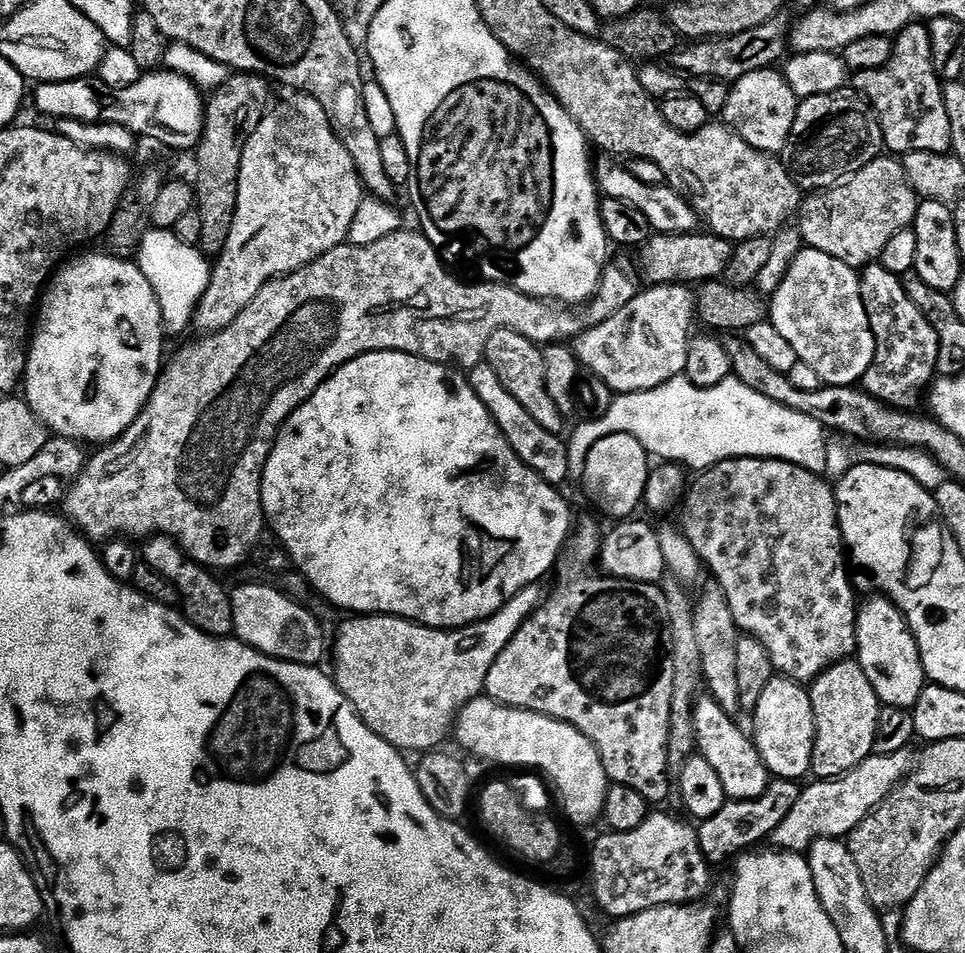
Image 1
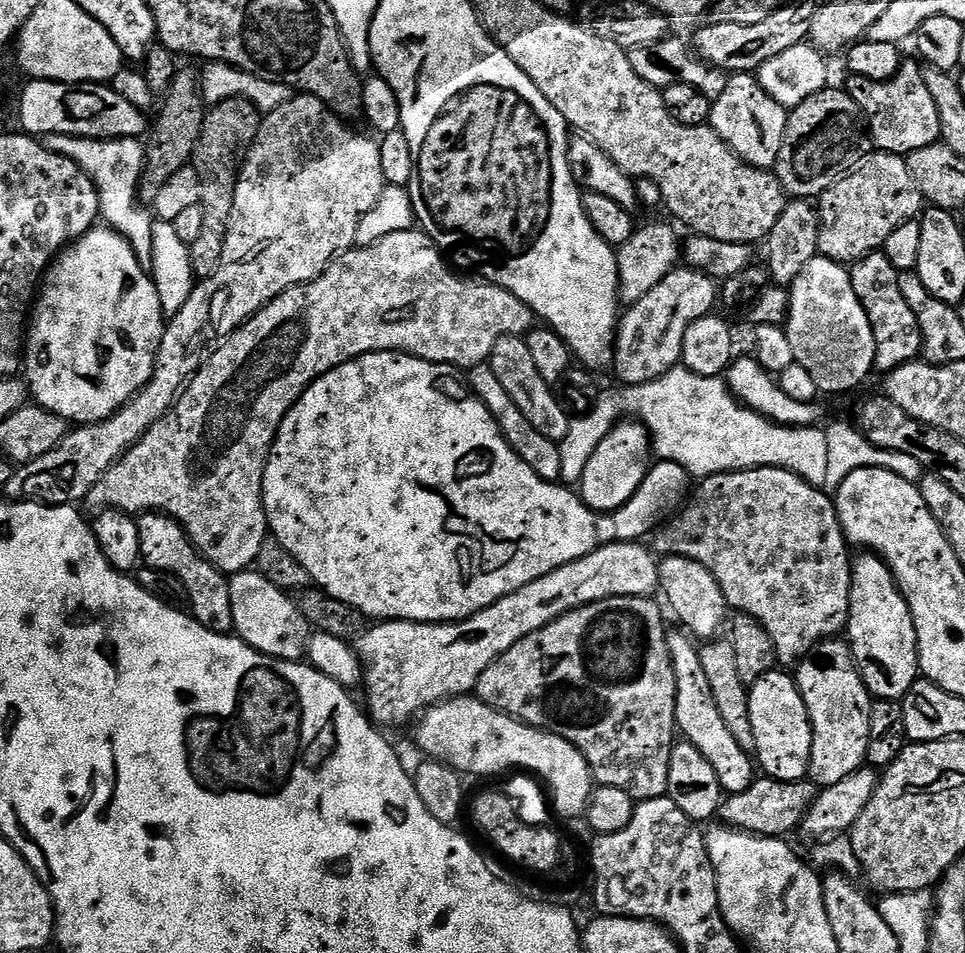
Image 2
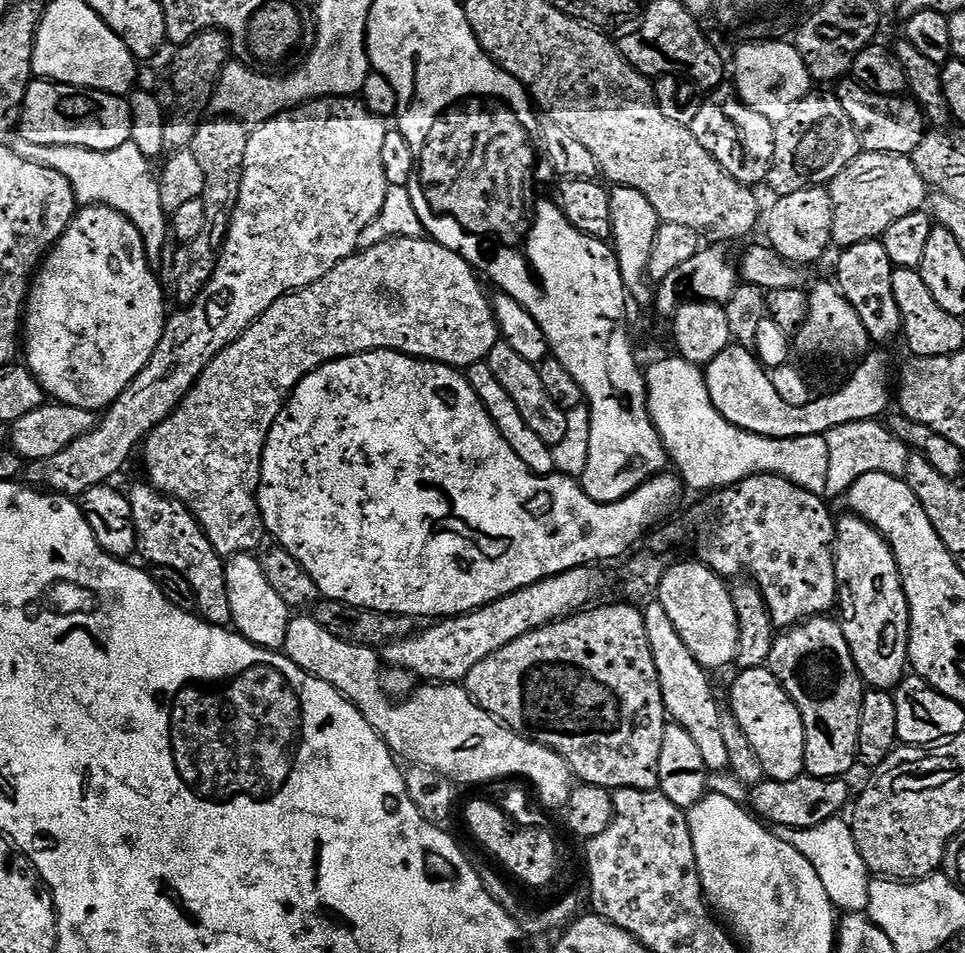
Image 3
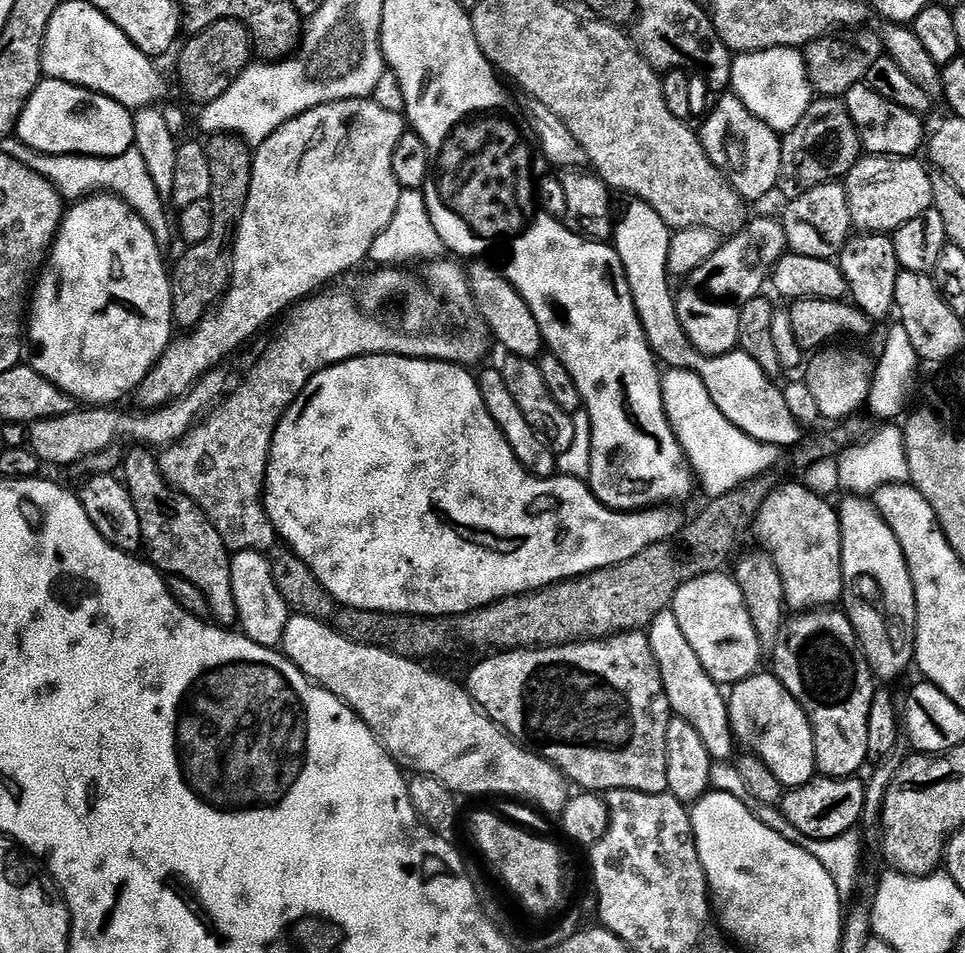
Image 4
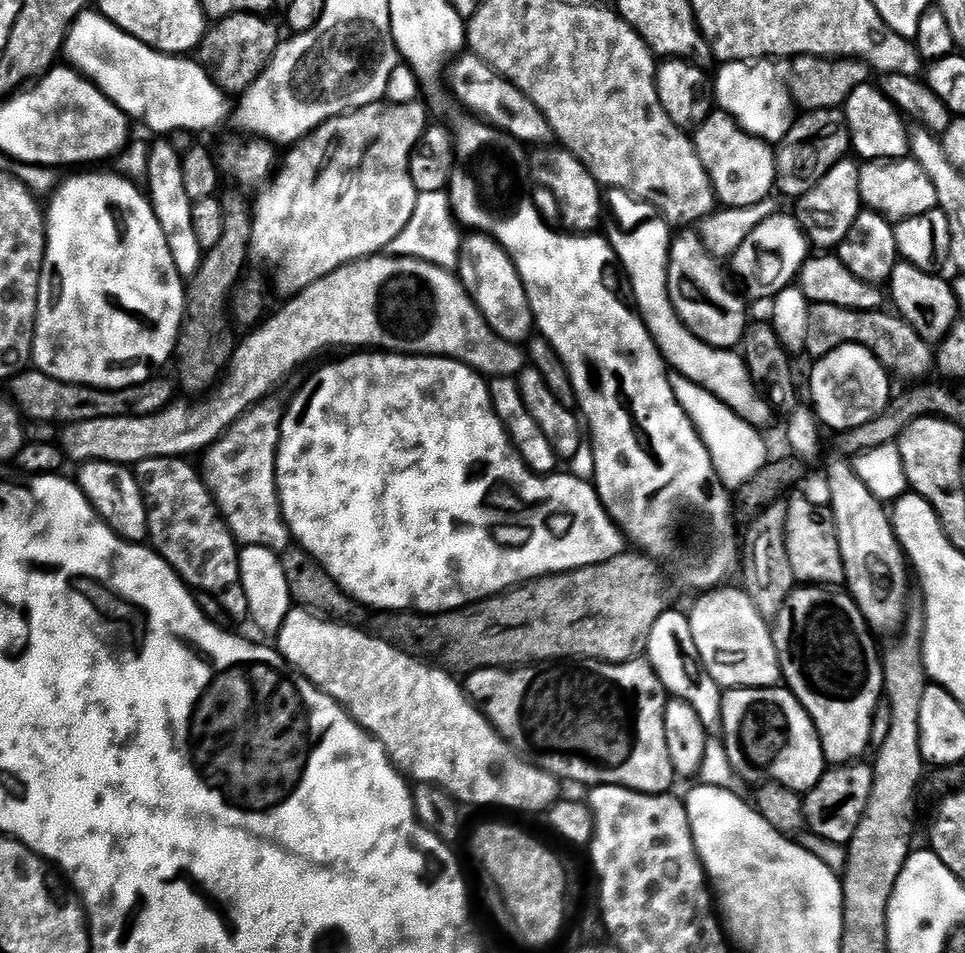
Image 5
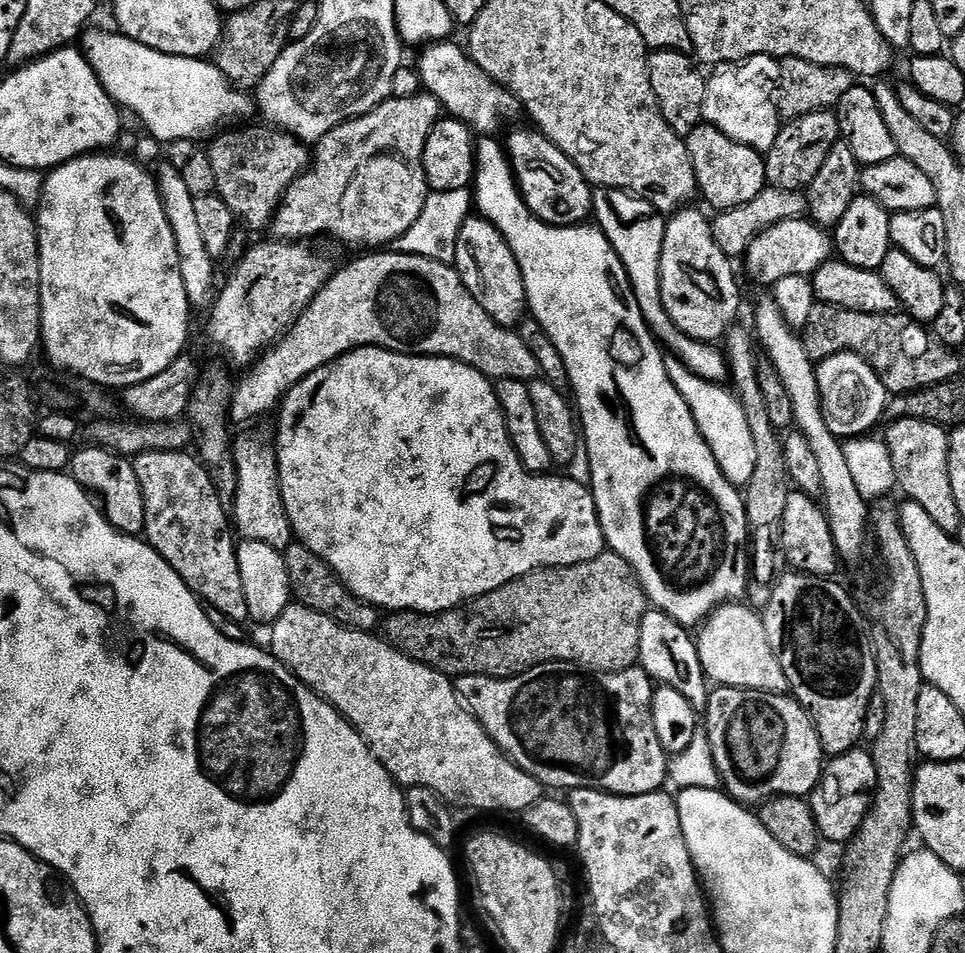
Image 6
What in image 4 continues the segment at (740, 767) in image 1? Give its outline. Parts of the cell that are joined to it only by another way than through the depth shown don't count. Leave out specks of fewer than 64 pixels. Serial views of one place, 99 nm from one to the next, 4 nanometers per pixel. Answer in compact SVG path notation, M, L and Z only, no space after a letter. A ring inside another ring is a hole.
M669 608L656 615L649 625L648 633L673 713L695 726L713 759L729 759L736 740L729 722L727 697L725 693L722 694L723 689L703 668L694 648L690 646L686 635L682 632L674 611Z

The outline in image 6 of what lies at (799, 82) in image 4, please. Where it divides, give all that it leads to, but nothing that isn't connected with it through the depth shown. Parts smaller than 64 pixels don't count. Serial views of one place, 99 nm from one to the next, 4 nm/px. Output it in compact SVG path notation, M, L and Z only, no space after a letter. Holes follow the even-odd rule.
M724 66L719 69L716 77L708 80L706 90L706 102L702 106L704 115L703 123L712 124L722 134L750 146L755 152L767 154L774 146L774 142L780 137L782 127L782 117L780 115L780 105L778 103L778 84L768 72L755 72L752 66Z

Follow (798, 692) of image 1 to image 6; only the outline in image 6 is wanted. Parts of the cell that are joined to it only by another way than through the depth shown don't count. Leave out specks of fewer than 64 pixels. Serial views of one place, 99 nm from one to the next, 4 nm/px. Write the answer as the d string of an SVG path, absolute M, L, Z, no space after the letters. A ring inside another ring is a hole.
M720 686L708 697L706 716L710 749L713 751L720 783L723 791L737 804L763 806L777 796L807 797L816 791L816 785L824 775L826 753L820 744L820 735L816 732L812 717L791 695Z

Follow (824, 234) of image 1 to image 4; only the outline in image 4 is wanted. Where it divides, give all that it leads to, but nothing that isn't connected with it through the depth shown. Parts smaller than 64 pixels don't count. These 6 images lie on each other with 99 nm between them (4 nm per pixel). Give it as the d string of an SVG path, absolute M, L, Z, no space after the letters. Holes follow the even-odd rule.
M865 155L846 176L846 187L850 201L850 215L857 225L865 224L865 229L880 234L895 233L897 228L914 218L923 216L932 203L932 176L929 169L919 164L916 158L897 158L895 156Z

